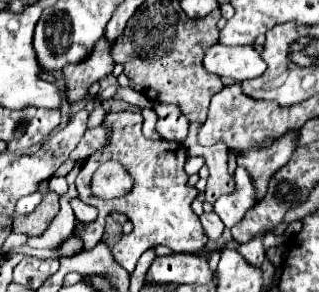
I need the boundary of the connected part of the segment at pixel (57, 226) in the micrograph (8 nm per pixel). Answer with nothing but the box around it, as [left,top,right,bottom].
[27,161,84,249]

